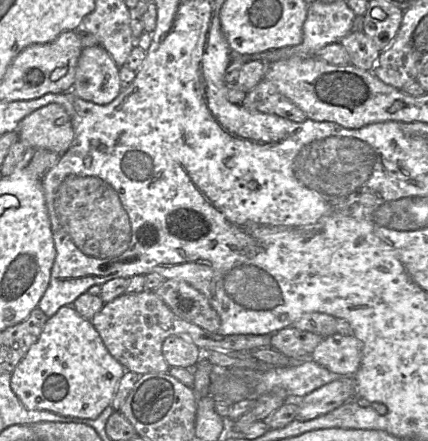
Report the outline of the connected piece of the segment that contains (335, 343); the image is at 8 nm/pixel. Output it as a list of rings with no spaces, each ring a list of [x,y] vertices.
[[[335,333],[324,338],[310,359],[341,376],[353,376],[361,364],[362,343],[356,336]]]

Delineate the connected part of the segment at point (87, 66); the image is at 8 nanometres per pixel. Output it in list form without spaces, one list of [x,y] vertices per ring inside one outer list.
[[[101,45],[83,47],[72,91],[100,105],[111,103],[121,92],[120,67]]]

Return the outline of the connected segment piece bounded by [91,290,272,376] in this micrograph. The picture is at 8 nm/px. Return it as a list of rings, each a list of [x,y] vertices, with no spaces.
[[[153,290],[139,294],[123,294],[104,303],[91,323],[99,333],[109,353],[126,369],[140,376],[149,373],[166,373],[170,366],[162,354],[165,339],[172,335],[186,337],[202,351],[245,351],[272,348],[271,335],[221,335],[209,332],[178,317]]]

